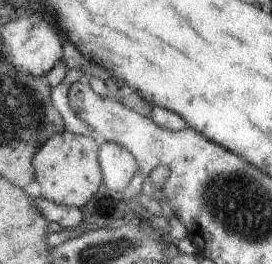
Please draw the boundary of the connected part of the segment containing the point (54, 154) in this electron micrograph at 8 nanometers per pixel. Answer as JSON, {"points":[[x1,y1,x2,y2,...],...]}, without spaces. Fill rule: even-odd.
{"points":[[68,130,52,135,34,154,34,177,41,187,41,197,60,205,82,207,103,185,99,164,99,143,93,137,73,134]]}

